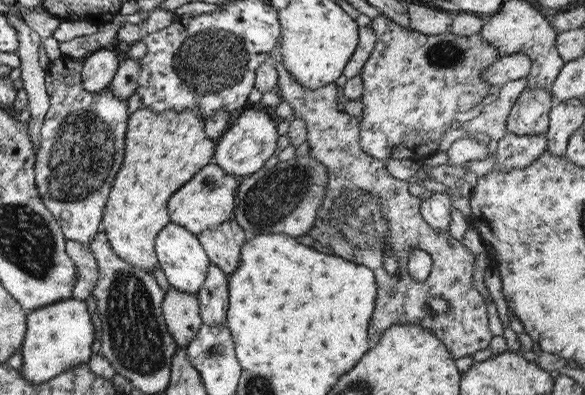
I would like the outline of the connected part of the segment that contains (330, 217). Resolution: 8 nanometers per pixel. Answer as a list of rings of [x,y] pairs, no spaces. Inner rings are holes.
[[[281,35],[270,53],[278,74],[276,89],[280,99],[293,111],[290,118],[303,119],[307,127],[307,154],[327,169],[325,198],[317,208],[313,229],[307,235],[313,239],[311,247],[315,251],[363,265],[374,273],[377,295],[367,326],[371,345],[379,341],[387,327],[409,323],[433,333],[433,337],[447,347],[453,360],[489,347],[492,335],[487,327],[485,300],[472,285],[474,255],[459,240],[449,236],[448,231],[431,230],[419,215],[419,198],[408,192],[407,181],[389,175],[381,160],[360,148],[358,119],[337,109],[338,87],[334,83],[307,89],[288,77],[281,65],[280,39]],[[387,246],[397,257],[395,272],[383,269],[383,249]],[[413,248],[425,251],[432,259],[429,275],[423,281],[415,281],[407,274],[407,256]],[[431,296],[441,297],[449,304],[447,313],[433,317],[423,309],[423,302]]]

